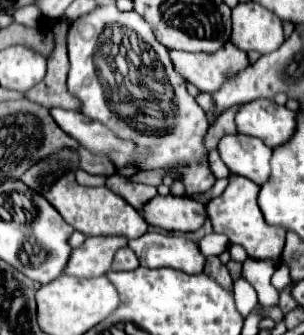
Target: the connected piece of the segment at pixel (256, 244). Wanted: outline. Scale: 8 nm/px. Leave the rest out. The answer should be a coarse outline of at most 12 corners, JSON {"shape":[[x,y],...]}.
{"shape":[[230,175],[206,205],[216,233],[252,259],[280,259],[286,231],[264,221],[260,187]]}

